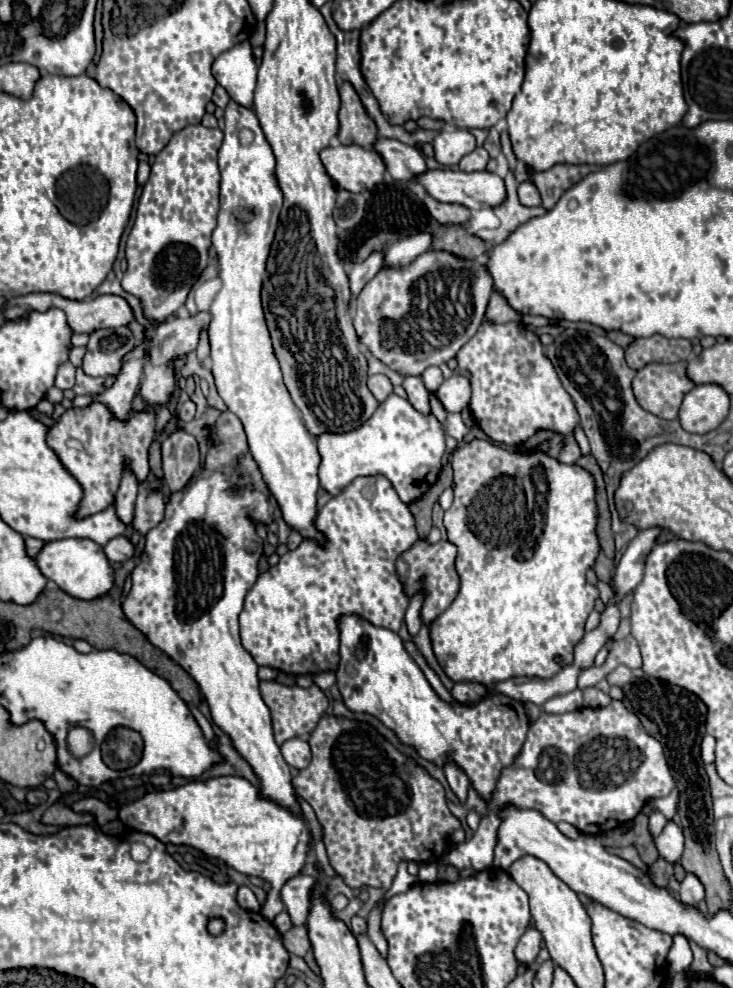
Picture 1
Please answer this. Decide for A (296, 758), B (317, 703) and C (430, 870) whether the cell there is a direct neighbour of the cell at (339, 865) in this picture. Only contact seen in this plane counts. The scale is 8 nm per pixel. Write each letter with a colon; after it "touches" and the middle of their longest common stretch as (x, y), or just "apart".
A: touches (311, 754)
B: touches (316, 725)
C: touches (430, 861)

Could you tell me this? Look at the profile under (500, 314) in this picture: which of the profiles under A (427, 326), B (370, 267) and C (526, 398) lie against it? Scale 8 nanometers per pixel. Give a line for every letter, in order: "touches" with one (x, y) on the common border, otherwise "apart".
A: touches (487, 304)
B: apart
C: touches (502, 322)

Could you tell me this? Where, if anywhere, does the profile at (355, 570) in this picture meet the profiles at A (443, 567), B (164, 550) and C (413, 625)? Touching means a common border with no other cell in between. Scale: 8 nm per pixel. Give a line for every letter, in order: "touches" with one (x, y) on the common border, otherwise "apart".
A: touches (396, 573)
B: touches (238, 625)
C: touches (405, 610)

